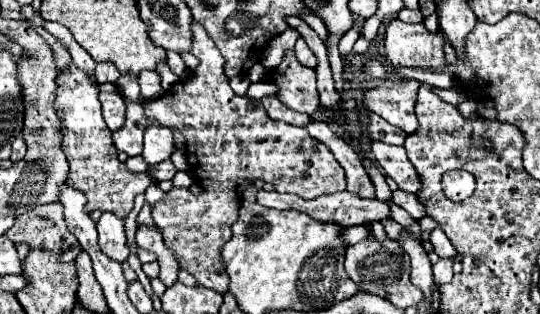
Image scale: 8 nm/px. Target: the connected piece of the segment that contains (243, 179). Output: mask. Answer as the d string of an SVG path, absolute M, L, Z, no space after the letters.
M193 22L193 32L195 32L195 38L193 38L191 54L199 58L199 66L195 68L191 78L173 84L157 100L145 102L145 116L185 136L185 154L189 162L189 172L193 174L193 180L199 184L203 192L195 196L189 190L169 190L165 194L167 198L163 198L161 202L157 202L157 206L153 206L153 220L155 220L155 226L161 230L165 244L177 254L181 268L191 272L199 284L225 294L225 286L229 284L229 280L227 280L225 268L221 266L219 250L231 238L229 226L237 220L243 192L255 180L269 182L275 186L277 192L293 192L305 200L317 198L323 194L341 192L347 188L347 182L345 182L345 172L341 170L341 164L333 158L333 152L323 142L313 138L305 128L295 128L285 122L271 120L265 114L259 100L237 96L233 88L229 86L229 78L223 74L223 56L215 48L213 40L197 22Z

